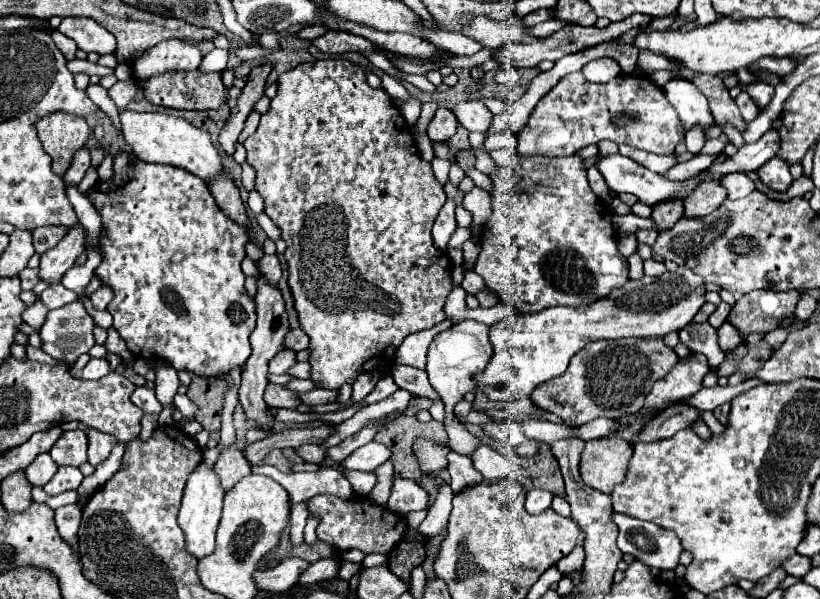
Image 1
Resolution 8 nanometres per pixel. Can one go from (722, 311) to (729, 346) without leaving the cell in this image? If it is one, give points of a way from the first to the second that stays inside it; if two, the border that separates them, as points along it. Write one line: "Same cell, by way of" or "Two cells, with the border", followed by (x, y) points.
Two cells, with the border (717, 330), (719, 330), (719, 328), (723, 326), (723, 322), (727, 320)

